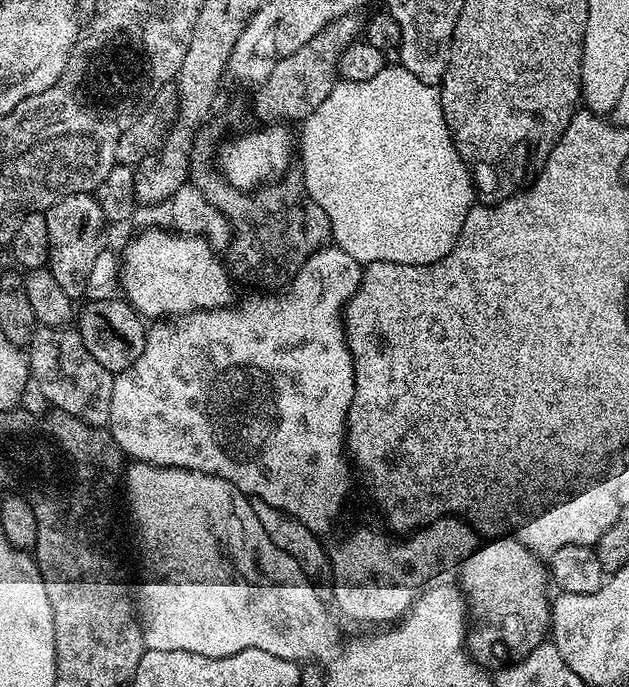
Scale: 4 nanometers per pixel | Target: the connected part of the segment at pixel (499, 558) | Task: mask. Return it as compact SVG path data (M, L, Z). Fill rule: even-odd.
M492 538L488 545L477 547L458 568L460 580L458 587L466 597L470 609L470 631L467 643L470 645L472 659L485 662L492 656L492 648L501 648L504 652L516 652L517 657L530 654L539 644L545 643L550 636L552 622L552 605L548 586L550 588L550 573L545 561L527 548L517 538Z

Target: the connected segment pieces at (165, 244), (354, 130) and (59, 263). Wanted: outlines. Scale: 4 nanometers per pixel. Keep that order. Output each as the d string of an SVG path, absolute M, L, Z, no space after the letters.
M148 228L140 232L119 253L119 287L127 300L141 317L171 318L185 312L201 312L207 308L227 308L233 303L232 284L228 281L229 269L225 261L216 257L211 243L202 236L181 234L176 230L163 232L160 228Z
M388 66L382 73L382 79L380 76L375 76L366 78L366 82L340 80L330 90L326 102L336 104L336 136L332 136L332 148L340 148L340 188L344 188L344 192L340 192L340 208L348 208L346 210L348 224L374 224L374 232L376 232L374 240L379 244L374 259L378 262L394 262L395 264L433 264L446 258L446 254L450 254L450 250L456 244L458 234L466 222L466 214L474 207L474 189L472 176L462 162L452 141L450 130L446 126L439 91L433 85L422 82L422 78L414 78L410 70L399 66L393 66L393 68Z
M87 192L63 196L49 205L44 213L47 234L50 237L47 269L71 299L79 299L85 295L86 276L96 257L109 245L106 216L97 197Z

